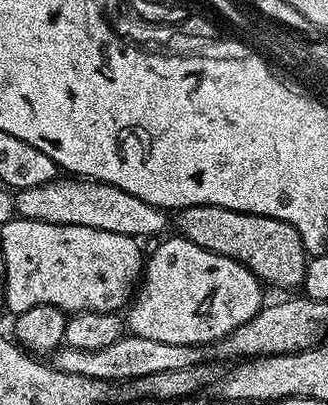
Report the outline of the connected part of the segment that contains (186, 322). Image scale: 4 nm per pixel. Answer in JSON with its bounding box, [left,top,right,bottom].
[127,236,263,346]

